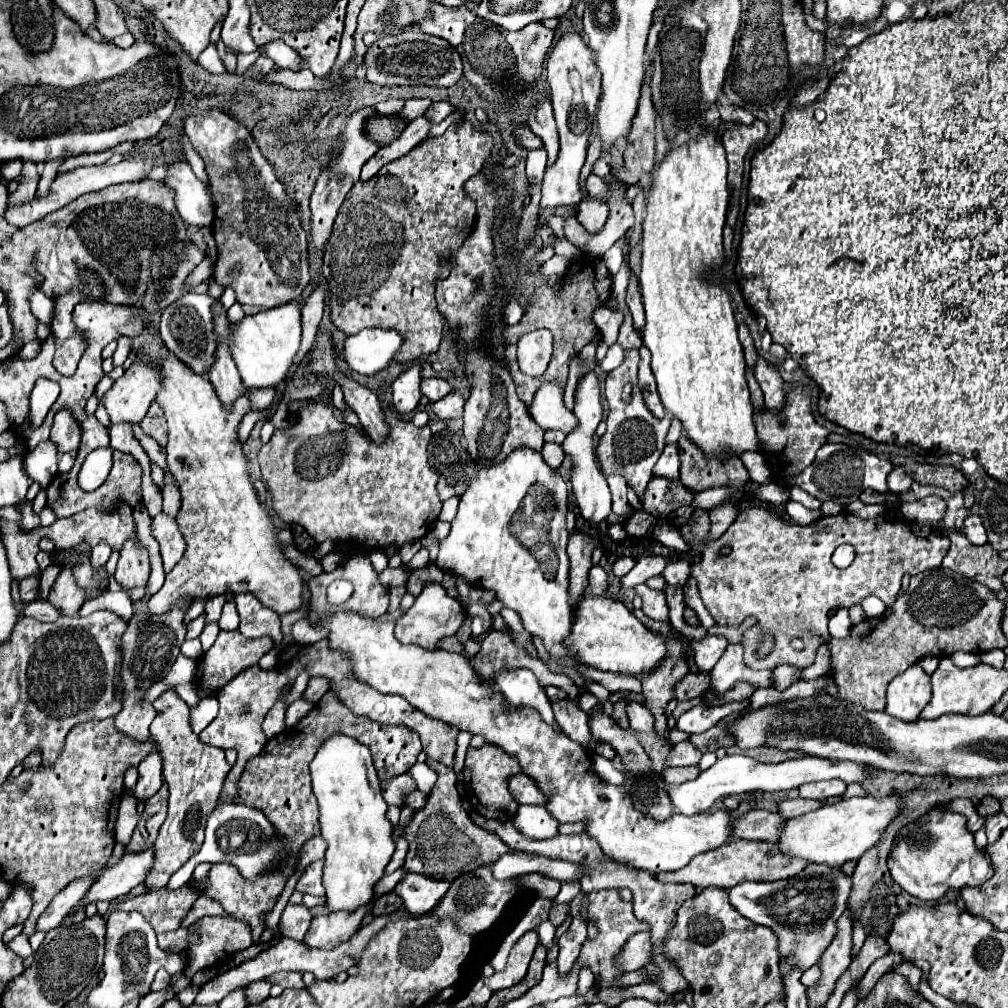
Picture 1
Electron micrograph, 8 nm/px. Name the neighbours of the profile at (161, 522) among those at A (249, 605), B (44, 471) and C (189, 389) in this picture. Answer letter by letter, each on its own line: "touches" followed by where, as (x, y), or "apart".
A: apart
B: apart
C: touches (184, 543)

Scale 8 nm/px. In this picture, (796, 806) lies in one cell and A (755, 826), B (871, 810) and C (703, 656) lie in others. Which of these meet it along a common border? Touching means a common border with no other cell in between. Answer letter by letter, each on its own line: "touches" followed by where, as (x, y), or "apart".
A: touches (781, 814)
B: touches (806, 812)
C: apart

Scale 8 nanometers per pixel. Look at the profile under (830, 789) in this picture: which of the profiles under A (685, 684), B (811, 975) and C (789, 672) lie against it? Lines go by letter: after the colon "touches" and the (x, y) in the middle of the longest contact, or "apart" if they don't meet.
A: apart
B: apart
C: apart

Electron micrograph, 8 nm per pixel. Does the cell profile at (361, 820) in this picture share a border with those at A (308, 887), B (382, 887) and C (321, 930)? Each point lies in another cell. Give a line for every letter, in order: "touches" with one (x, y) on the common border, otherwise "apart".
A: touches (322, 878)
B: touches (374, 886)
C: touches (350, 910)

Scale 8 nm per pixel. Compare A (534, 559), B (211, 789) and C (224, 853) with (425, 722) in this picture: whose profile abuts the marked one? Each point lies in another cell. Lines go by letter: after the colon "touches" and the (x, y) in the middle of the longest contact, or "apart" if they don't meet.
A: apart
B: touches (209, 744)
C: touches (225, 803)

